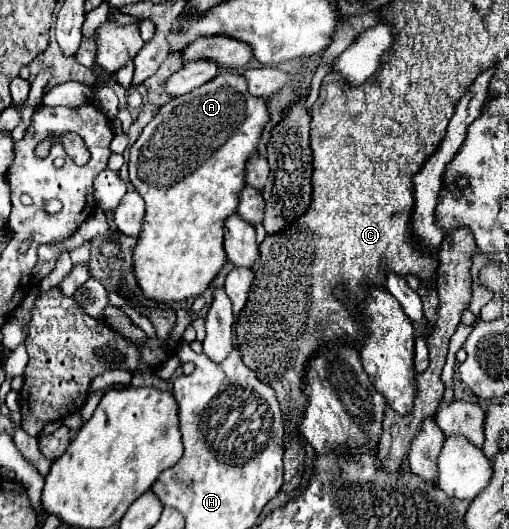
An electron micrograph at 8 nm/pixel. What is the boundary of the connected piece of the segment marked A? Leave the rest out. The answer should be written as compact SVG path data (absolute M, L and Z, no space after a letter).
M221 73L217 77L213 77L209 83L205 83L203 87L195 89L193 93L187 93L185 97L173 97L169 99L159 113L153 117L153 121L149 121L143 129L143 133L139 135L139 139L131 145L131 157L129 157L129 181L133 183L133 187L137 189L137 193L143 197L145 201L145 217L141 223L141 233L137 237L137 245L133 247L133 273L137 279L137 285L141 289L141 293L155 301L155 303L171 303L171 301L187 301L191 297L197 297L199 293L203 293L209 283L215 279L215 275L221 271L223 263L227 261L225 257L225 249L223 249L223 237L225 237L225 217L229 217L231 213L237 211L237 193L243 189L245 185L245 161L257 153L257 143L261 137L261 131L265 127L265 123L269 121L269 107L267 101L261 97L253 97L249 95L249 91L245 89L245 79L241 75L235 73Z

